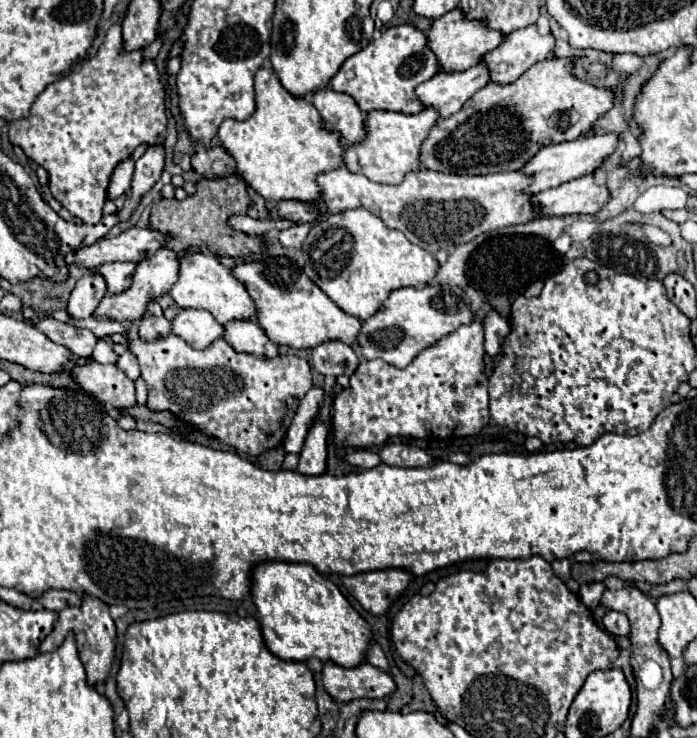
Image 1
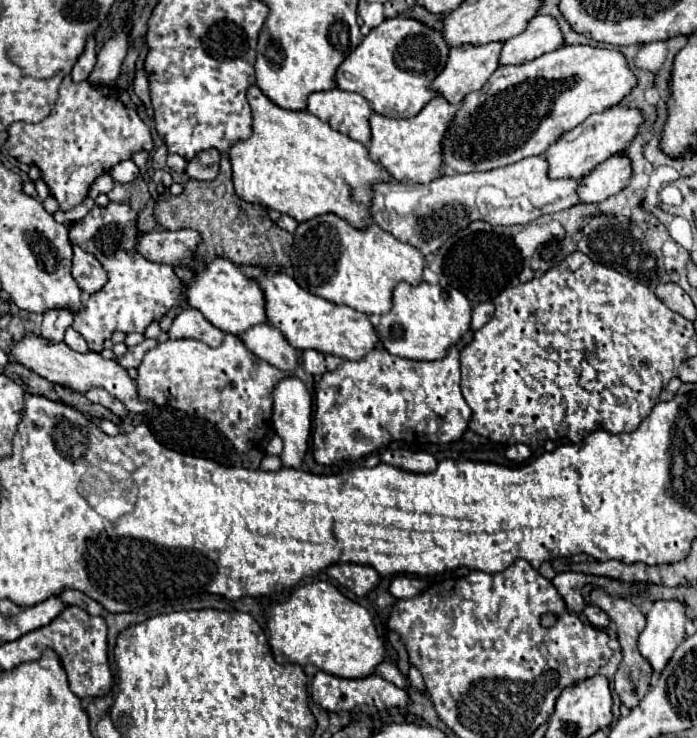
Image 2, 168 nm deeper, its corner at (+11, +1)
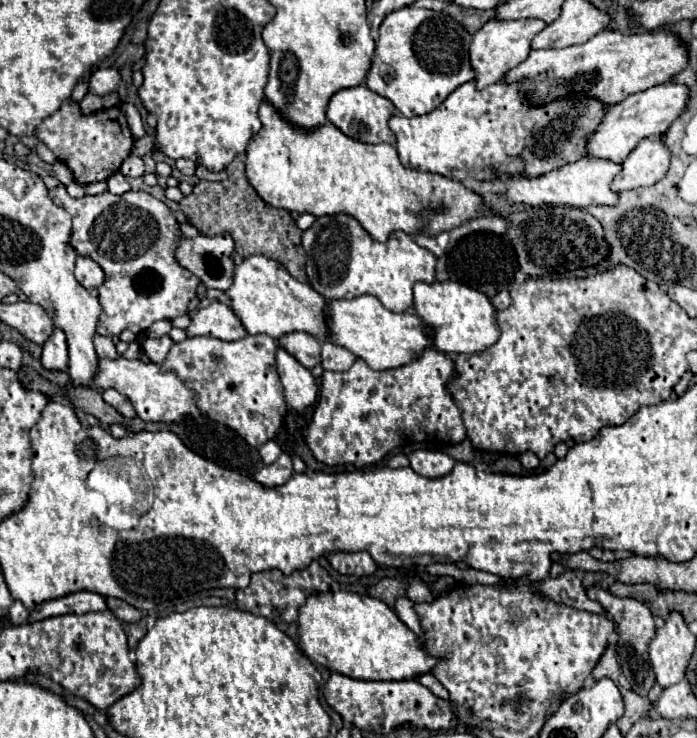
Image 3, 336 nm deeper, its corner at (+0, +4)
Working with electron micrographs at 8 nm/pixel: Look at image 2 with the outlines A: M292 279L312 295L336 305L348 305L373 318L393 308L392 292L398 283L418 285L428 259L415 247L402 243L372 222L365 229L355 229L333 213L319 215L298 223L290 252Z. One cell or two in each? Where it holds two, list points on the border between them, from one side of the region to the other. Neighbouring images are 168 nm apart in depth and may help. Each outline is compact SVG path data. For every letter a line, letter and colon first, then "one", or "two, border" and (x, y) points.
A: one

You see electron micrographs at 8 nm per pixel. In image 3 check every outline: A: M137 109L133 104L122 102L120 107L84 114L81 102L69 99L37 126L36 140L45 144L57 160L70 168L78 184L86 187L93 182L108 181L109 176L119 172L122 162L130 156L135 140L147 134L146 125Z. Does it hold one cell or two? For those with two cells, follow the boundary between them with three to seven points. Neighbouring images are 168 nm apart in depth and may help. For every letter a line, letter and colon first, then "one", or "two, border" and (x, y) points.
A: two, border (120, 107), (126, 118), (125, 121), (129, 131), (135, 139)

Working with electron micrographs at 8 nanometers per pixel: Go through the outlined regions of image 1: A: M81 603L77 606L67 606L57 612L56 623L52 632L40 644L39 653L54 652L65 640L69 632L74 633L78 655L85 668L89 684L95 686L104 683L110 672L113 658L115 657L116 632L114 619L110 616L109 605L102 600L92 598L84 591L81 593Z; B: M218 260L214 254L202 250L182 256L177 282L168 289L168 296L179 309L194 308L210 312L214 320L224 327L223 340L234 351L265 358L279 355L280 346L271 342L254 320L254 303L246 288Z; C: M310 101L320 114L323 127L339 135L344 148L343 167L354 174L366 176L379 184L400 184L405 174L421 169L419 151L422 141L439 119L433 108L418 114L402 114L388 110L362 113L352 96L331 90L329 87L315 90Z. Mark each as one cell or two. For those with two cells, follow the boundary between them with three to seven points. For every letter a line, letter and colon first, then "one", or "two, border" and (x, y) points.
A: one
B: two, border (253, 320), (232, 319), (223, 326)
C: two, border (365, 113), (364, 136), (360, 141), (352, 143), (344, 149)

